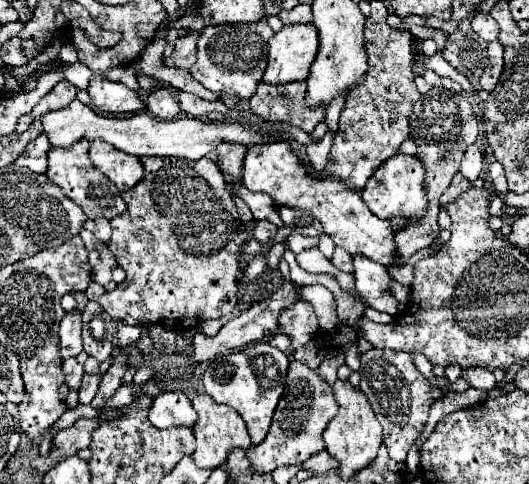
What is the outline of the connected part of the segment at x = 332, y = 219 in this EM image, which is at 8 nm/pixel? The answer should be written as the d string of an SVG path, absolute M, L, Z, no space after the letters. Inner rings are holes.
M284 142L250 146L242 160L242 184L252 192L264 192L272 196L282 206L314 214L324 226L324 232L334 240L334 244L348 250L352 256L362 254L388 268L392 266L396 248L394 248L394 230L390 222L374 216L366 208L358 192L346 186L346 182L334 178L326 180L310 178L306 174L304 164Z

